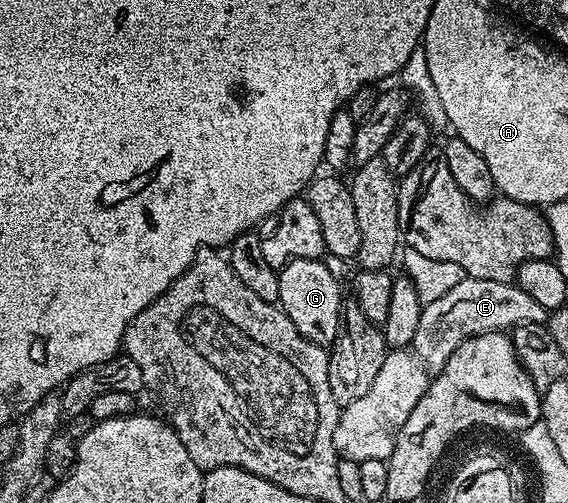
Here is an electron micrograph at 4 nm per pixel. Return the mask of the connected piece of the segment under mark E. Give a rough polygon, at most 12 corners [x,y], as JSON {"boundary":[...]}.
{"boundary":[[465,278],[424,305],[410,348],[435,374],[462,342],[543,324],[515,282]]}

